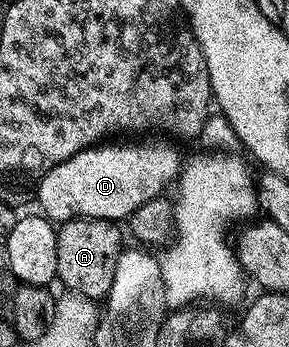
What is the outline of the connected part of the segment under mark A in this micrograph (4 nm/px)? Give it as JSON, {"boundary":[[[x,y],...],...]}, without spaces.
{"boundary":[[[77,217],[74,221],[64,221],[57,229],[57,271],[56,278],[63,280],[64,290],[72,294],[88,299],[106,298],[107,292],[111,289],[111,284],[115,278],[115,268],[119,254],[125,248],[123,242],[124,230],[119,230],[120,226],[113,221],[102,221],[96,217]]]}

